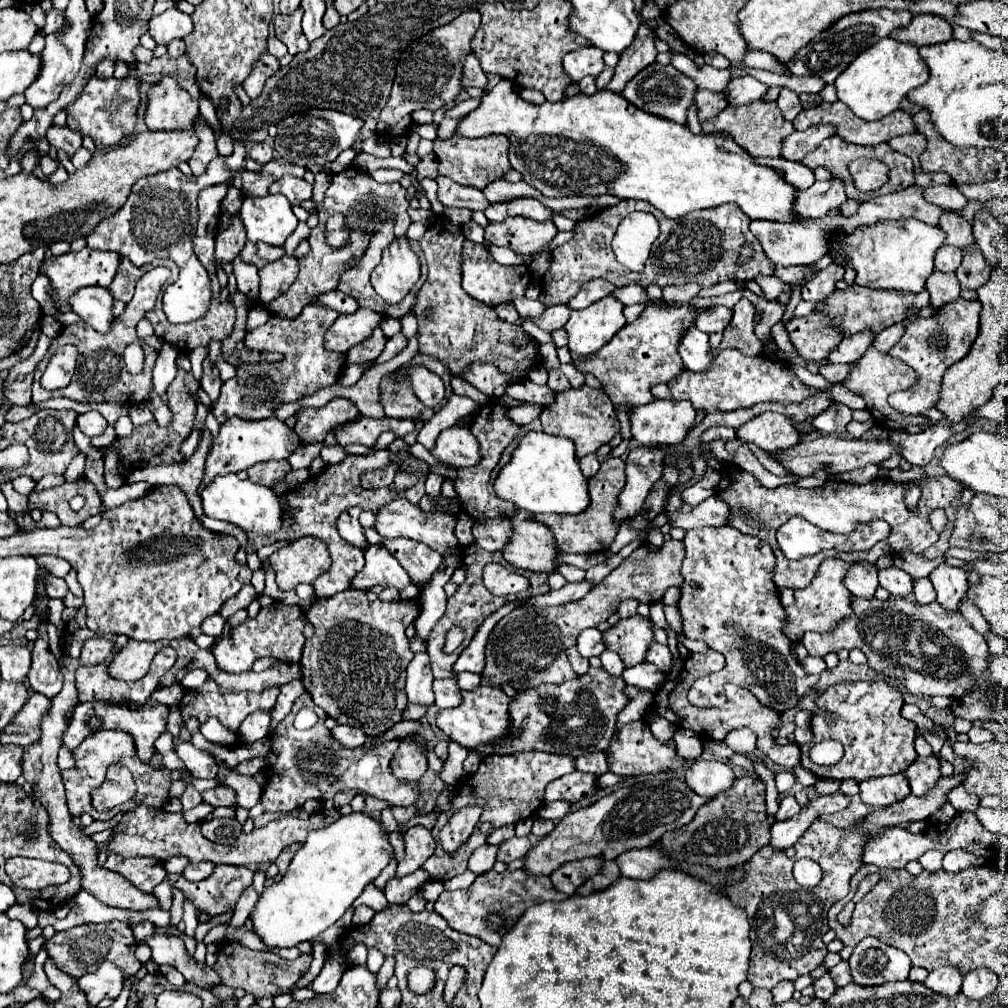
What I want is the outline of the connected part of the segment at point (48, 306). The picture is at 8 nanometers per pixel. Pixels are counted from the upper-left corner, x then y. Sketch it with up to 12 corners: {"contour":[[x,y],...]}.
{"contour":[[38,274],[31,285],[32,297],[44,315],[57,311],[51,300],[50,280]]}

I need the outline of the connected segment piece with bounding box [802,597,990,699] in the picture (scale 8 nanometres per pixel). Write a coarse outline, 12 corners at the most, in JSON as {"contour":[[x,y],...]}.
{"contour":[[850,599],[808,655],[860,649],[912,695],[962,697],[990,649],[960,615]]}

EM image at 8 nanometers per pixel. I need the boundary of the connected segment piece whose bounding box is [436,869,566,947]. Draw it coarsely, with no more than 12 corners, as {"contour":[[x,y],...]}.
{"contour":[[522,869],[444,891],[454,931],[496,947],[528,907],[566,897]]}

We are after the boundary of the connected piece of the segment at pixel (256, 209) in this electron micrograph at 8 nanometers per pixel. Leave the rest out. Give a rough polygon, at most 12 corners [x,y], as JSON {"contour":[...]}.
{"contour":[[246,197],[248,239],[284,245],[298,225],[286,197]]}

